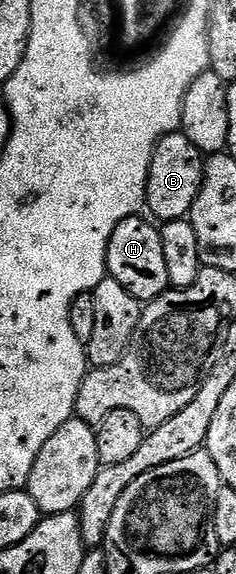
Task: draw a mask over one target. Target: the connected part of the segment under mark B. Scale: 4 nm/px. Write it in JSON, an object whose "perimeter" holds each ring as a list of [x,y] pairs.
{"perimeter":[[[183,131],[169,133],[157,140],[147,175],[145,204],[148,212],[153,212],[152,216],[158,222],[183,221],[188,218],[201,190],[206,160],[206,154],[201,153],[199,147],[195,147],[195,143],[191,143]]]}

